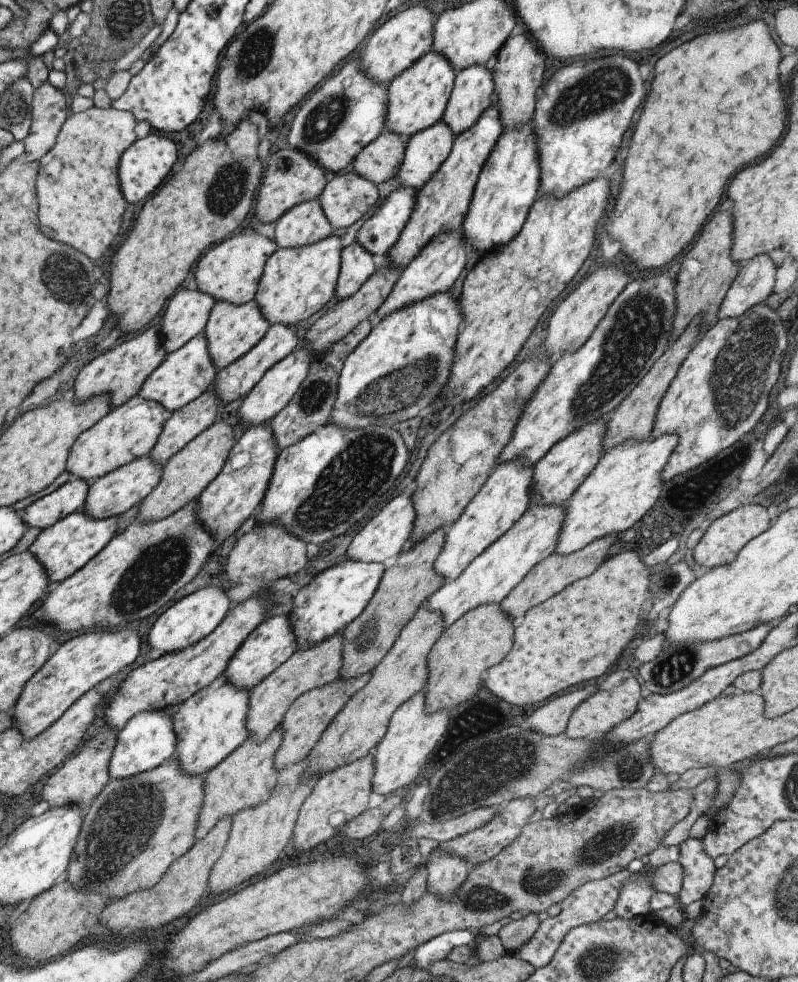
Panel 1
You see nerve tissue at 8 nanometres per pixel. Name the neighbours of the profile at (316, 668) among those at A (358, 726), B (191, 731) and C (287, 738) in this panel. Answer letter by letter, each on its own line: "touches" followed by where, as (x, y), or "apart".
A: apart
B: touches (245, 714)
C: touches (300, 695)

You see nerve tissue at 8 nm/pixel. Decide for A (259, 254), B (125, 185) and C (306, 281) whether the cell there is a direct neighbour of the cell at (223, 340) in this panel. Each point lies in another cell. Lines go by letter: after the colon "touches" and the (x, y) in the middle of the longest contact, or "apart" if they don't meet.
A: touches (233, 304)
B: apart
C: touches (260, 312)

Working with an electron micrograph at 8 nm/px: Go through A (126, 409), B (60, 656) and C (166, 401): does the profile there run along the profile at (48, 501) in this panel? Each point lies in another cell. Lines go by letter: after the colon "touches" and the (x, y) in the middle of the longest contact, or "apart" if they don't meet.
A: touches (83, 480)
B: apart
C: apart

